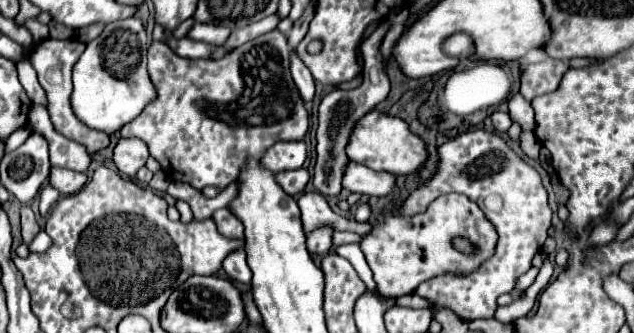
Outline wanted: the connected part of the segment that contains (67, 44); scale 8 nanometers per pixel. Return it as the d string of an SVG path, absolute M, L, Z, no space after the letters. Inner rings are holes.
M45 39L41 41L33 53L31 53L31 65L35 67L37 71L37 79L41 83L41 87L45 89L47 93L47 109L49 109L49 115L51 115L51 121L53 121L53 127L65 135L67 139L73 139L81 145L85 145L89 151L97 153L101 149L105 149L109 145L109 135L101 133L101 131L93 131L89 127L85 127L81 121L77 121L73 109L71 109L71 103L69 103L69 95L71 95L71 69L75 65L75 61L79 59L81 51L85 49L85 43L79 41L79 39Z

